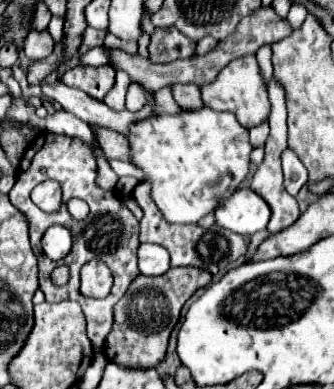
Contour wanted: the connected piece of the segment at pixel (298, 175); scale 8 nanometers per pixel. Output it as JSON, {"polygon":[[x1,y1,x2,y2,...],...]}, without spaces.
{"polygon":[[287,148,283,152,283,174,285,174,285,190,293,196,297,196,297,192,301,190,303,184,307,184,307,168,303,166,303,162]]}

